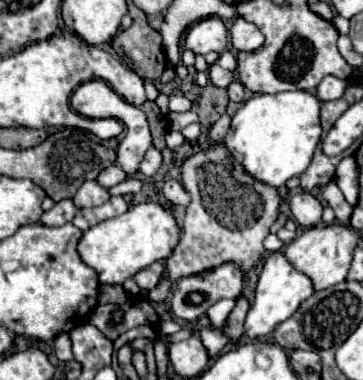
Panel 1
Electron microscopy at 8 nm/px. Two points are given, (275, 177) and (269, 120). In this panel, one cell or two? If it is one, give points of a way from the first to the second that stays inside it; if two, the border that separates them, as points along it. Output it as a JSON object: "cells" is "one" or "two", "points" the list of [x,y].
{"cells":"one","points":[[285,141]]}

